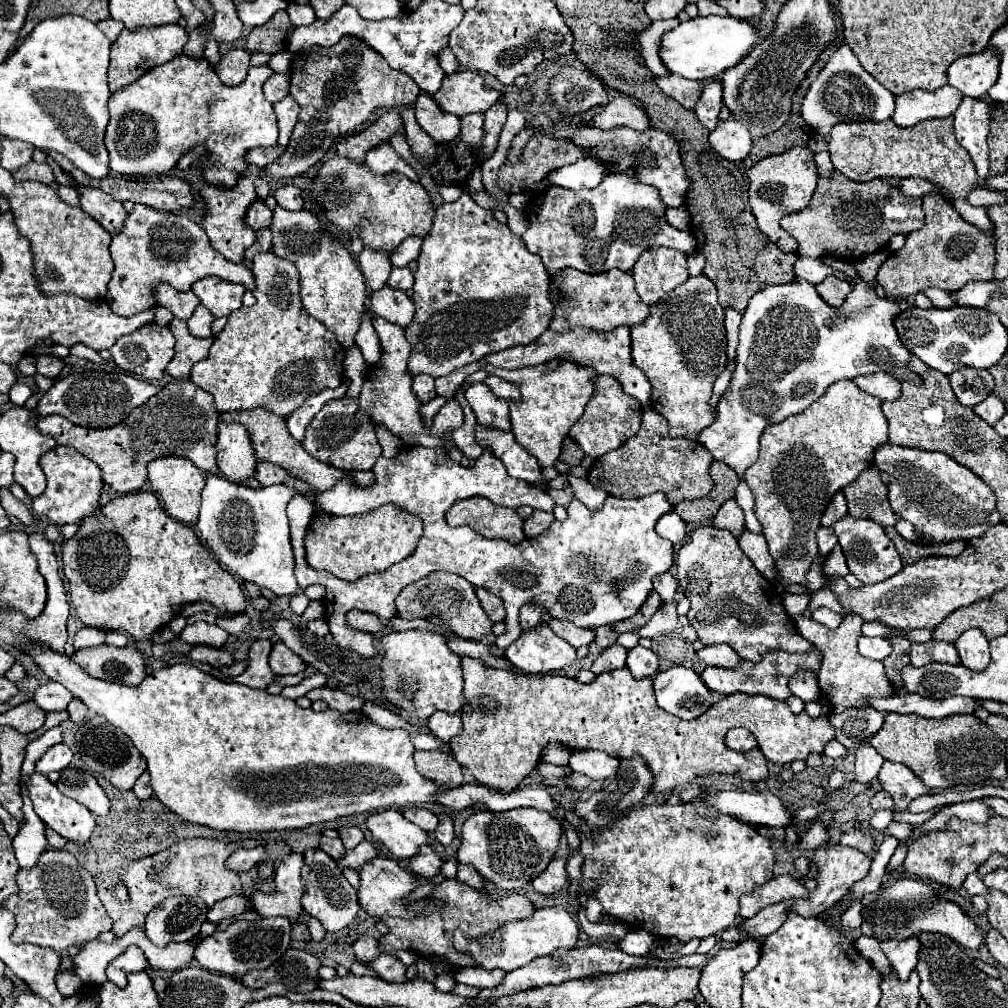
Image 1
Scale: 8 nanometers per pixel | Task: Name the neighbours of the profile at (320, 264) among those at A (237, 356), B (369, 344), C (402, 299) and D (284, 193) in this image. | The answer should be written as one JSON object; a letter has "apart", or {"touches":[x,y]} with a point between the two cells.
{"A":{"touches":[302,302]},"B":{"touches":[358,328]},"C":{"touches":[367,302]},"D":{"touches":[289,209]}}

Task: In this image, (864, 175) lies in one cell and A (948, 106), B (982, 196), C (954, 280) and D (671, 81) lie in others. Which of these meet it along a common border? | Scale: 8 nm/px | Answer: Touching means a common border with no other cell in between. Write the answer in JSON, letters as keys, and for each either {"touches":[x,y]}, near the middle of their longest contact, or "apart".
{"A":{"touches":[918,121]},"B":{"touches":[968,202]},"C":{"touches":[966,220]},"D":"apart"}

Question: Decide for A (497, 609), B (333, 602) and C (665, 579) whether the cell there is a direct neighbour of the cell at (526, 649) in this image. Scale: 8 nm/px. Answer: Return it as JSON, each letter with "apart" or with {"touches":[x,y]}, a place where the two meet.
{"A":"apart","B":{"touches":[513,641]},"C":"apart"}

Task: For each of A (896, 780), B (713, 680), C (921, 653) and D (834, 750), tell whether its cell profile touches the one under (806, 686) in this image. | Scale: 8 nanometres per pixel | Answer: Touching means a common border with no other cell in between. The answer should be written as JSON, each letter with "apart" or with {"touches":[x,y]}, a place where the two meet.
{"A":"apart","B":{"touches":[798,672]},"C":"apart","D":"apart"}

